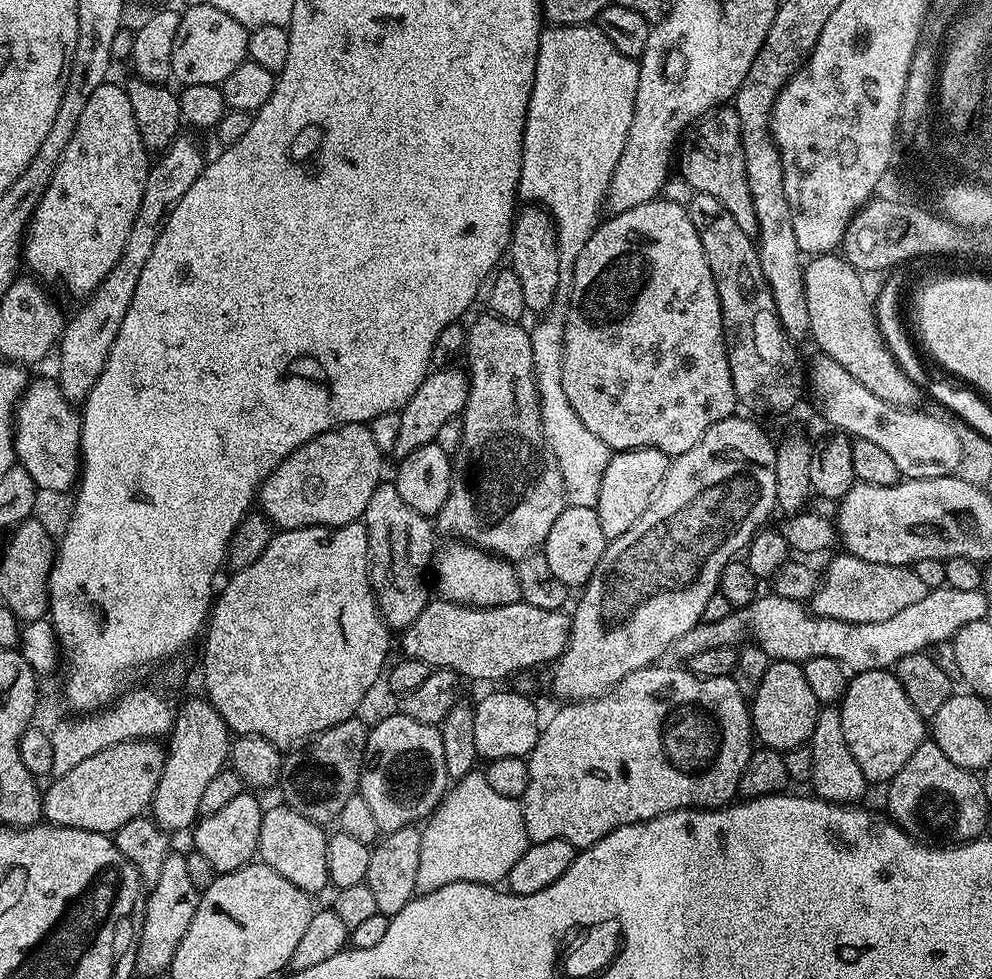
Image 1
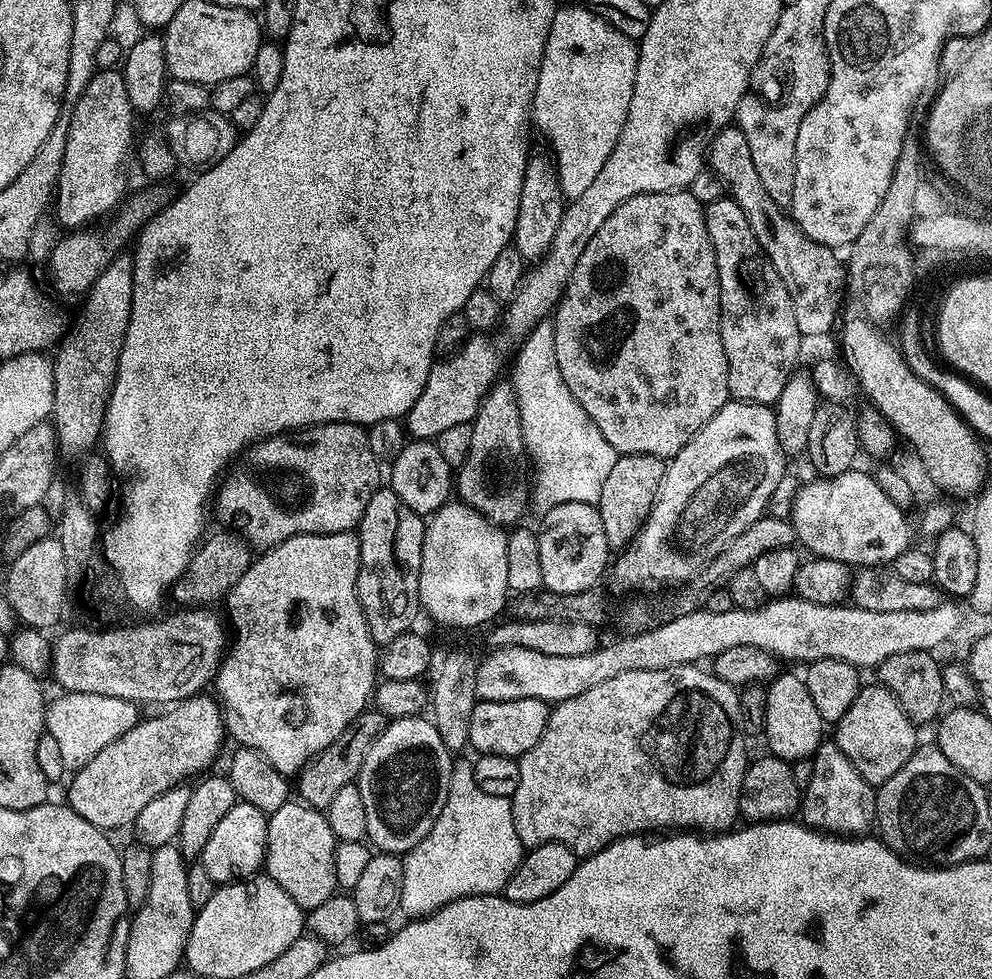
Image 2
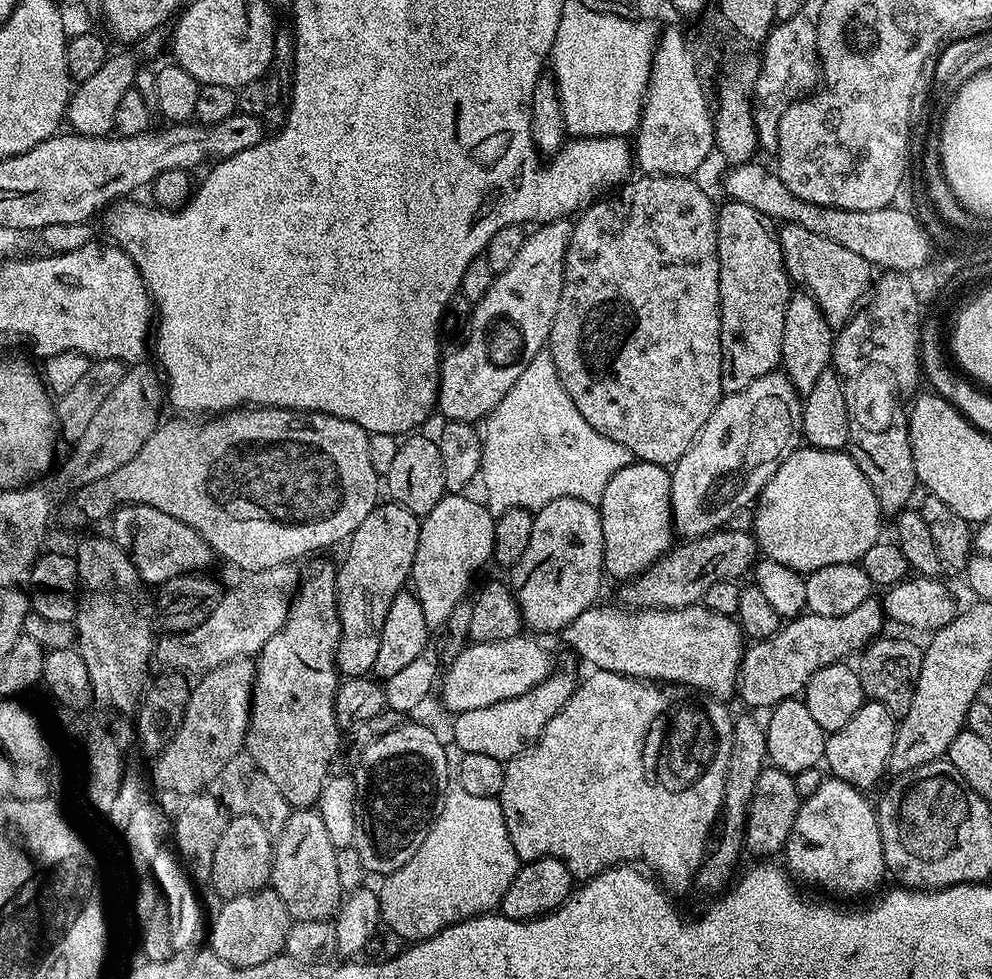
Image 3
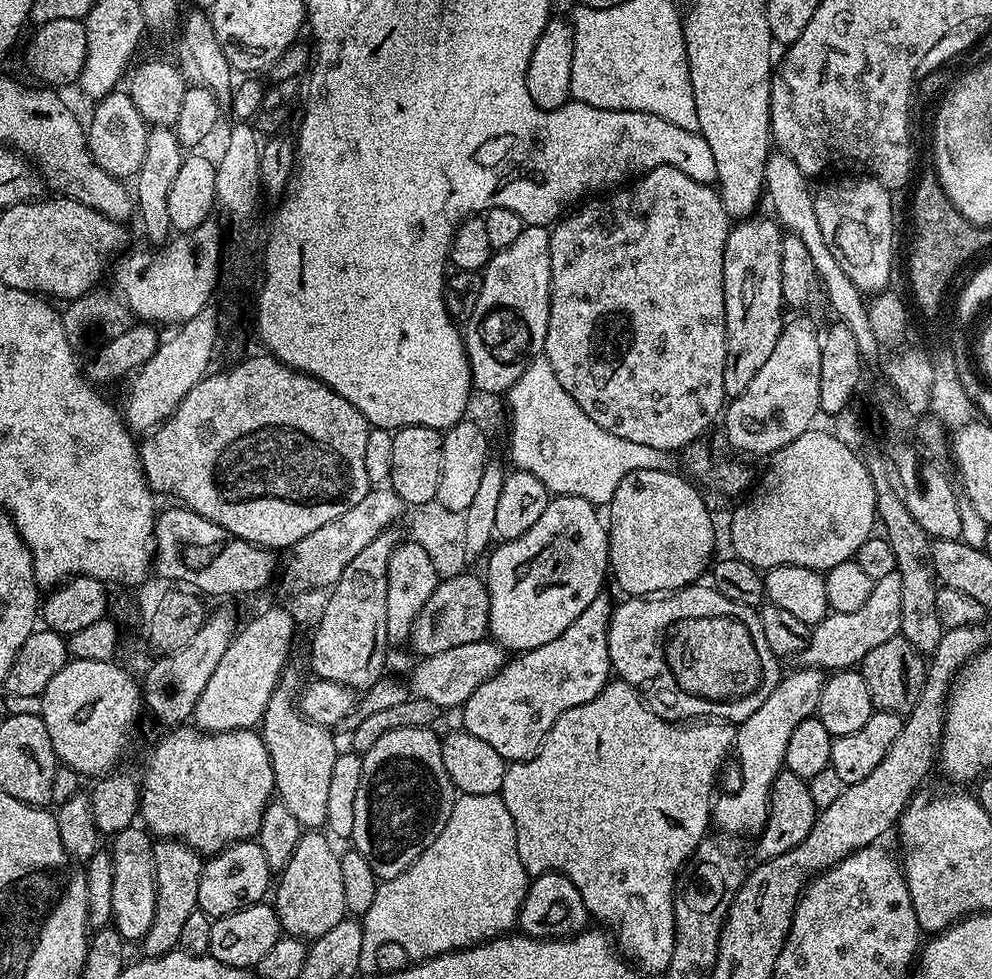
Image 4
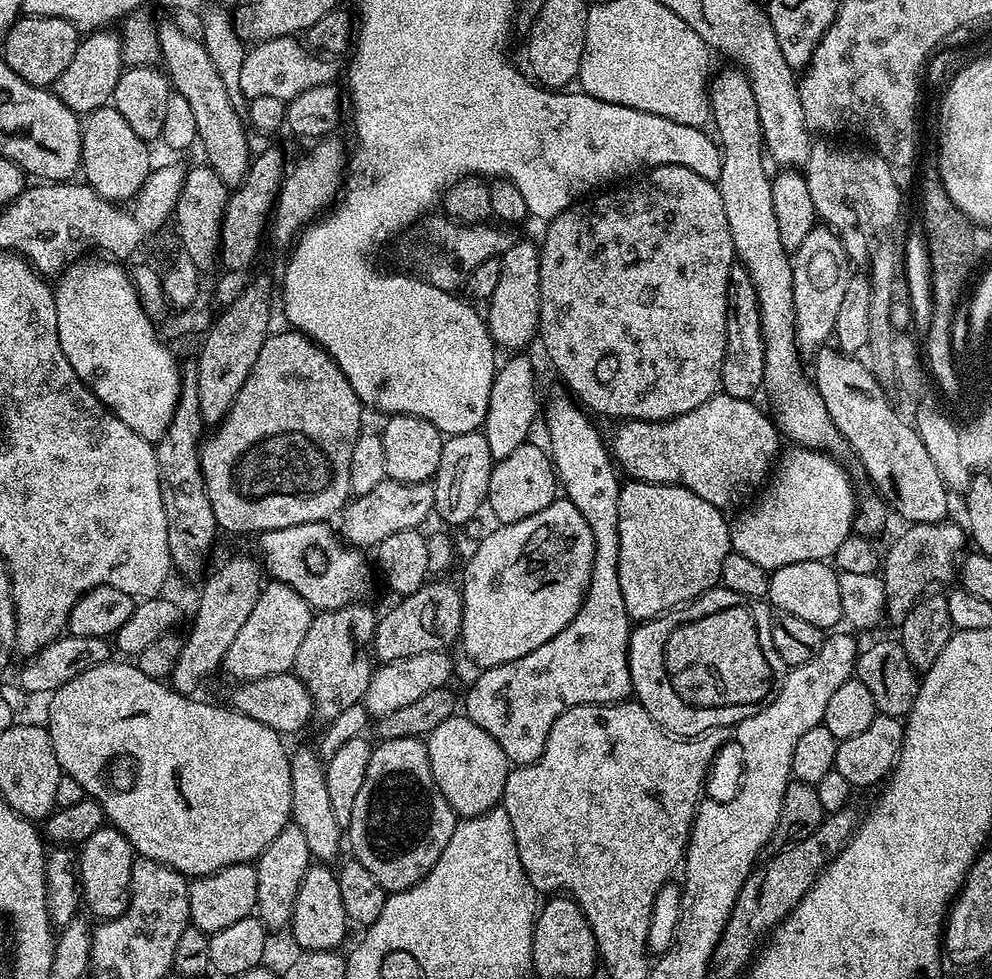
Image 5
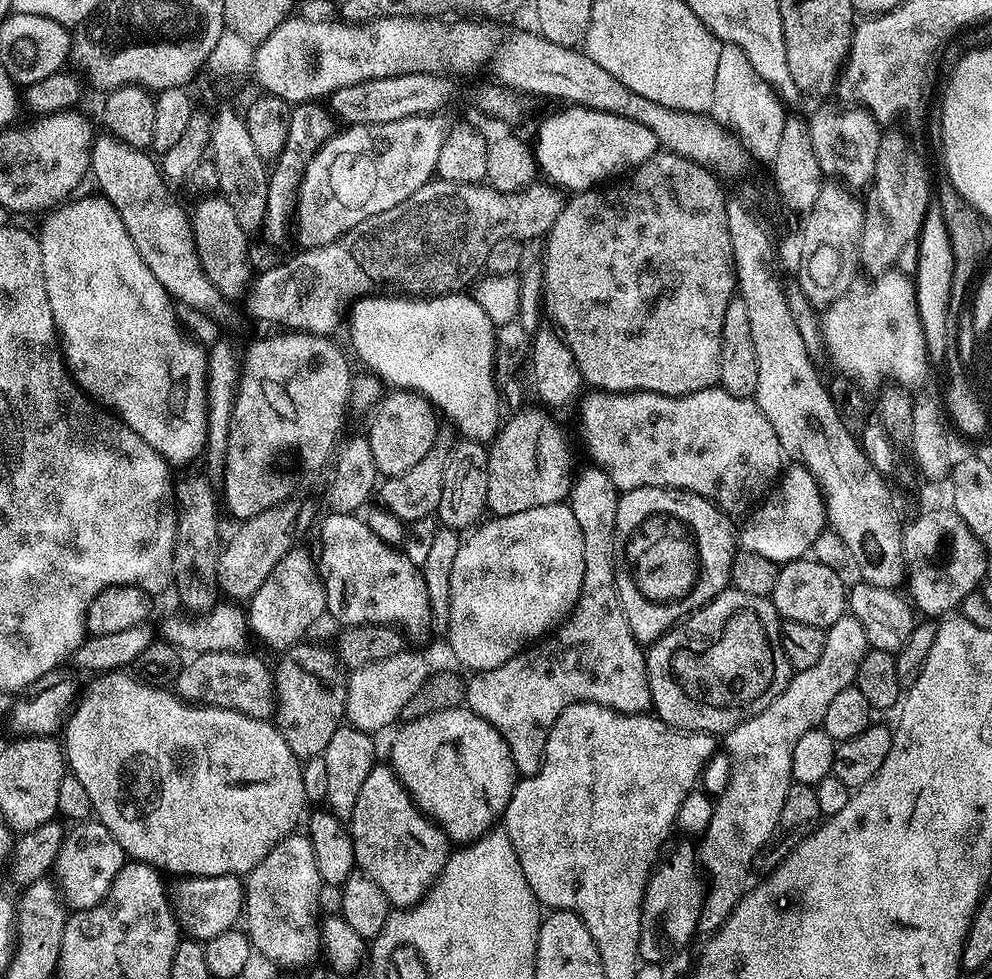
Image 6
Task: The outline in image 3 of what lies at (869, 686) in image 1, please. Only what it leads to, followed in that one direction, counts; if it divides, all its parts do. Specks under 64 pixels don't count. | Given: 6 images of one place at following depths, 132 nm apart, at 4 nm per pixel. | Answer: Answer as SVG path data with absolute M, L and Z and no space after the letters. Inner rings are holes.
M868 700L860 707L858 714L854 714L854 718L842 726L842 730L827 733L823 758L827 771L835 779L850 782L855 788L869 790L874 787L888 772L897 723L897 717L893 716L889 708Z

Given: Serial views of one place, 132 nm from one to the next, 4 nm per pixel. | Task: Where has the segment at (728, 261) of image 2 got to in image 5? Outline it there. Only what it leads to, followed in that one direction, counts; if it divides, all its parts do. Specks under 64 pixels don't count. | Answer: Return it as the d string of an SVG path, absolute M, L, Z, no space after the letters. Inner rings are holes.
M743 266L733 267L728 279L728 329L726 330L726 354L722 362L720 388L730 398L752 400L761 395L766 370L766 350L762 338L762 318L758 306L758 294L750 274Z

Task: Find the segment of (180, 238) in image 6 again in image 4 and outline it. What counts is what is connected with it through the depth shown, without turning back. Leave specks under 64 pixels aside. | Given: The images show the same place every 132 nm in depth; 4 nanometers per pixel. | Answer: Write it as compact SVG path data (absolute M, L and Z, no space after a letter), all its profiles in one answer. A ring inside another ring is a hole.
M117 90L95 101L92 121L87 121L88 152L106 174L117 178L135 177L146 155L146 142L150 125L138 114L138 108L127 91Z

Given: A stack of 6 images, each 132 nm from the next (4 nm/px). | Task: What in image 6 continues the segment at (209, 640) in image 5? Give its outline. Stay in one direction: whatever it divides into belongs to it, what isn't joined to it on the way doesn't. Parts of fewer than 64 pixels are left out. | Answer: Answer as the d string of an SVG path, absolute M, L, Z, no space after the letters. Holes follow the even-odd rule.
M289 498L282 504L270 510L262 510L249 520L241 520L235 526L236 533L227 537L226 543L220 550L220 561L218 562L218 582L220 591L225 597L236 602L247 601L256 593L258 586L270 578L270 570L286 558L286 554L297 547L299 536L308 532L308 527L317 519L316 504L312 500L296 500Z

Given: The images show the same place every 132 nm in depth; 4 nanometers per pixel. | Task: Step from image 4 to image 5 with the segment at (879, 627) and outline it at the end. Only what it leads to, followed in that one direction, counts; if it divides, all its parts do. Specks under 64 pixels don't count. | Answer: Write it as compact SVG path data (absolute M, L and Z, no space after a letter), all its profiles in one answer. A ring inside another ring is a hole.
M942 519L936 524L908 524L905 532L889 546L888 553L883 553L882 579L886 590L884 615L892 626L900 625L912 605L929 589L944 586L940 584L957 575L958 561L966 552L966 532L961 525L959 528L956 524L948 523L947 519Z

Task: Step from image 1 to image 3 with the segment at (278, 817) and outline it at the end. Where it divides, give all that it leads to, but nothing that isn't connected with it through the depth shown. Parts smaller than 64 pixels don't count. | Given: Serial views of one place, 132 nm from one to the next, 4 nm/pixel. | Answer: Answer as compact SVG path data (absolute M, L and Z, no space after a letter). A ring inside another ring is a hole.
M298 808L286 818L286 826L282 826L274 840L270 888L284 903L293 921L326 920L339 909L342 889L338 882L336 850L319 811Z

